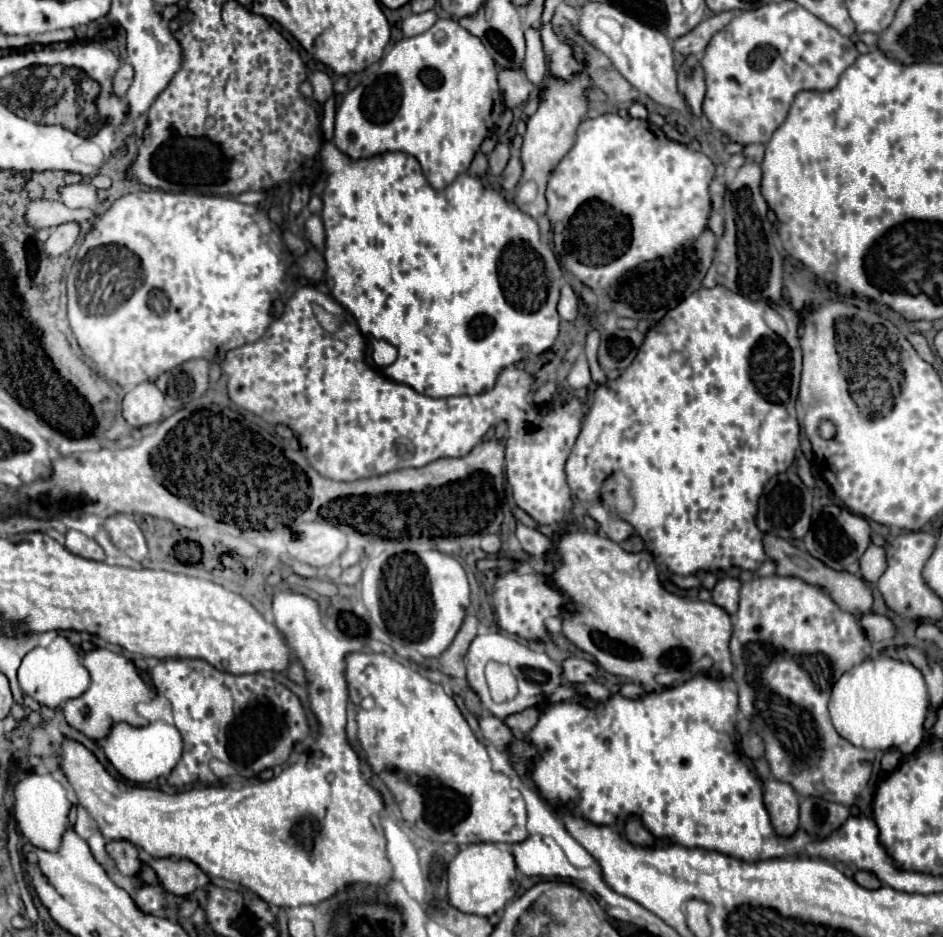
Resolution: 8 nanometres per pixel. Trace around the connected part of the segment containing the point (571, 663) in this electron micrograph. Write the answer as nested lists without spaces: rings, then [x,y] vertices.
[[[568,658],[562,664],[562,672],[570,684],[584,684],[596,678],[596,664],[584,658]]]

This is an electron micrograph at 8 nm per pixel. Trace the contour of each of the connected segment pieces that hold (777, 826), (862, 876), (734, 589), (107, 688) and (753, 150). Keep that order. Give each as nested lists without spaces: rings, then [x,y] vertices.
[[[774,778],[764,782],[764,804],[770,812],[772,826],[780,836],[788,836],[798,828],[798,802],[800,798],[790,784],[782,784]]]
[[[856,872],[856,874],[854,874],[854,880],[856,880],[860,886],[868,888],[868,890],[882,888],[882,882],[880,882],[874,874],[870,874],[870,872]]]
[[[726,576],[714,586],[712,600],[714,604],[722,606],[728,614],[732,614],[738,610],[738,592],[740,592],[740,580]]]
[[[96,648],[84,656],[82,664],[90,672],[92,682],[82,696],[78,696],[76,700],[68,700],[64,706],[66,722],[72,728],[76,728],[78,732],[86,734],[92,740],[102,740],[114,722],[128,722],[132,726],[144,726],[146,724],[146,720],[134,712],[134,704],[136,702],[148,702],[150,690],[142,682],[142,678],[138,676],[138,672],[136,672],[136,668],[128,656],[124,656],[118,650]]]
[[[748,144],[748,146],[744,146],[744,152],[742,152],[742,154],[744,154],[748,160],[760,164],[762,158],[764,158],[764,146],[762,146],[762,144]]]

